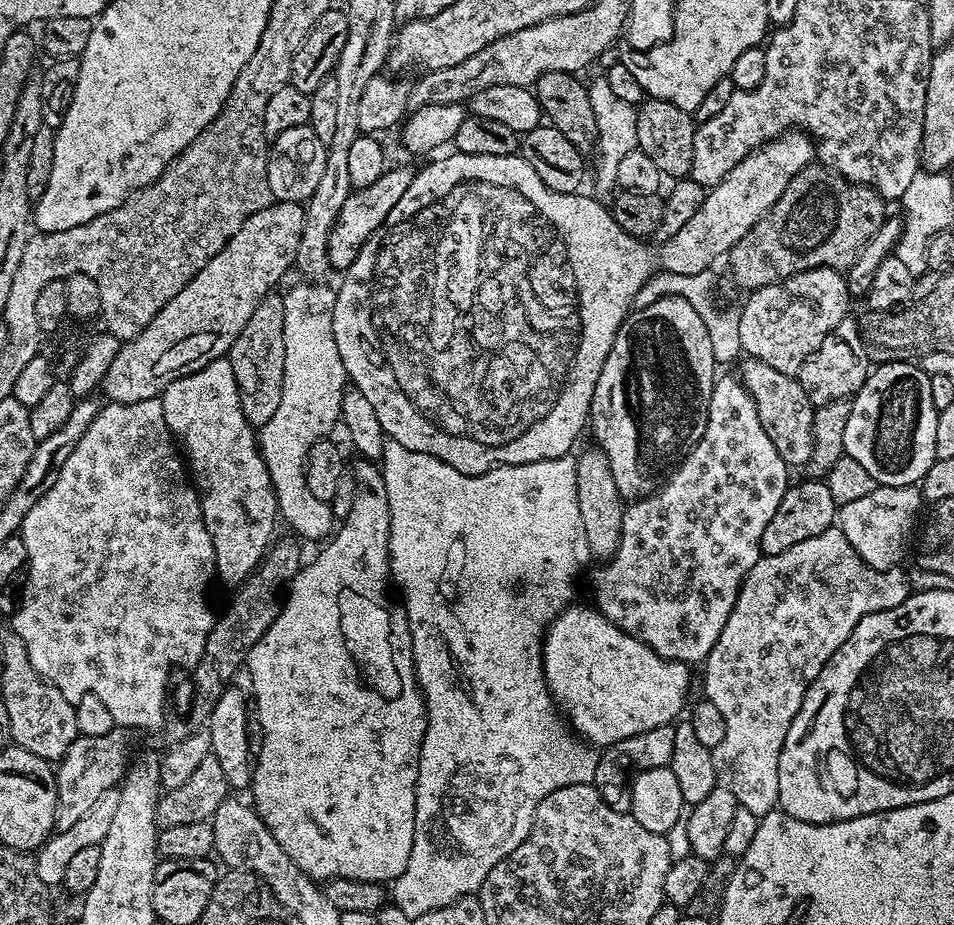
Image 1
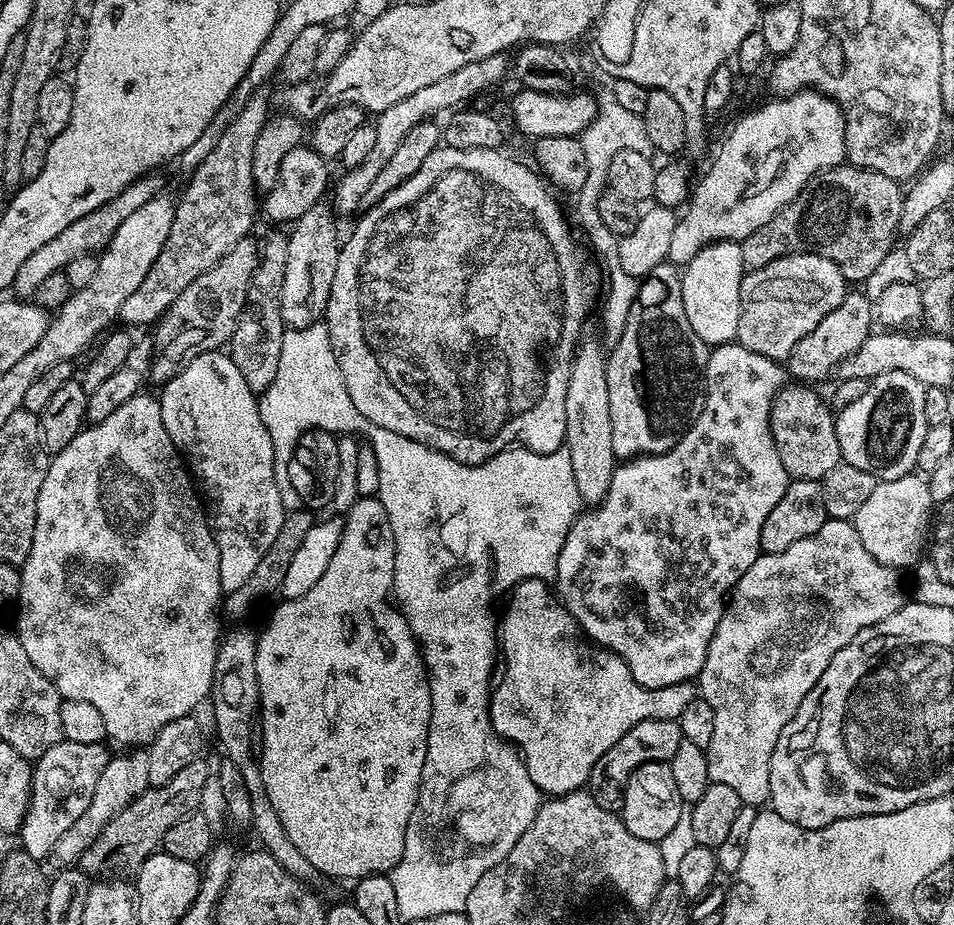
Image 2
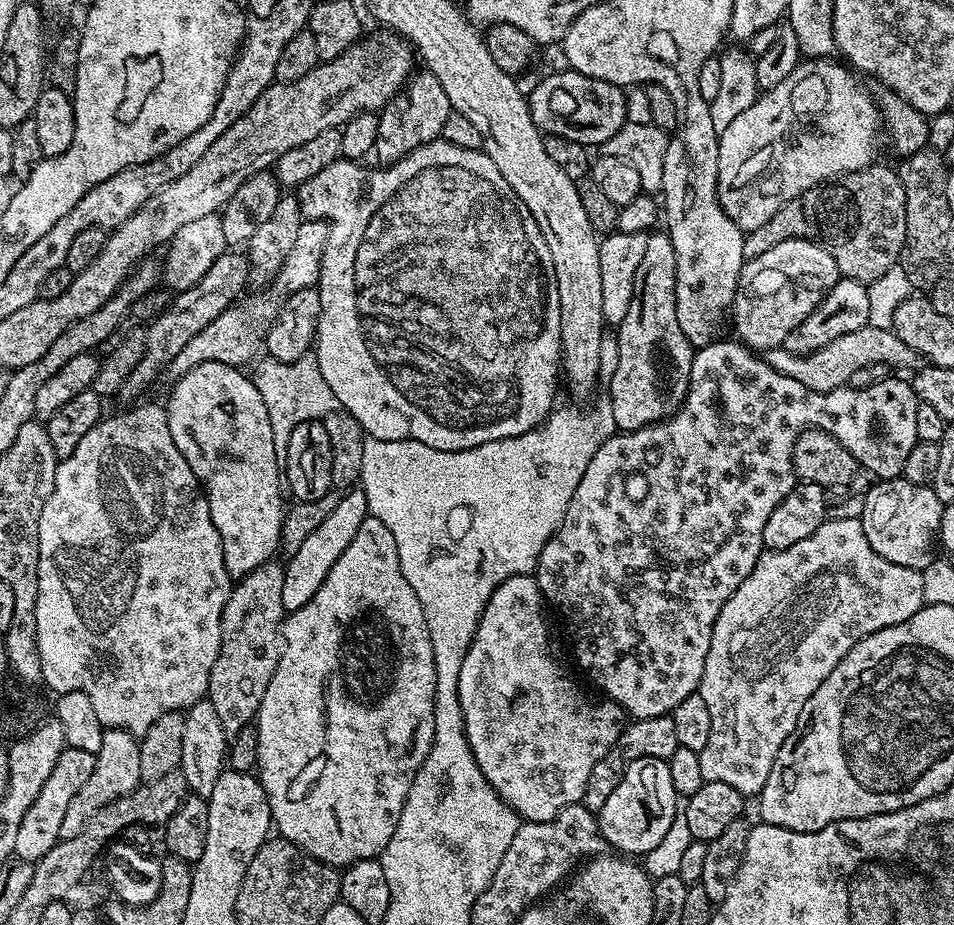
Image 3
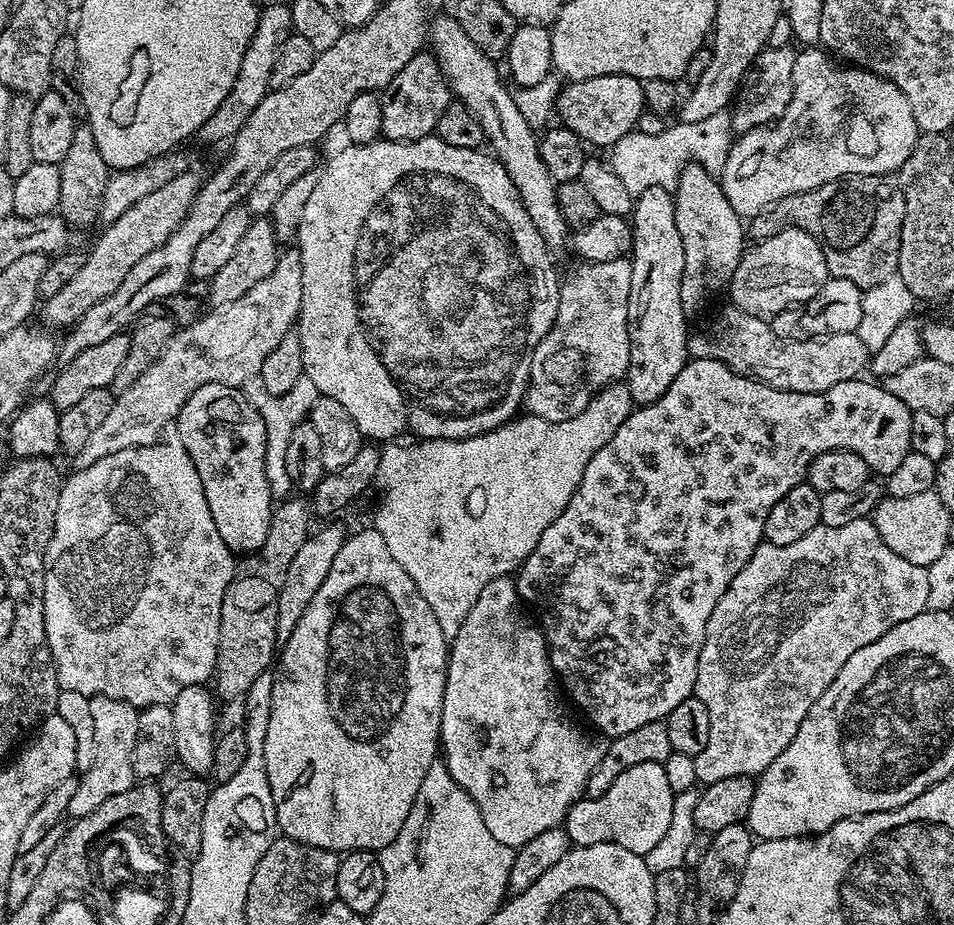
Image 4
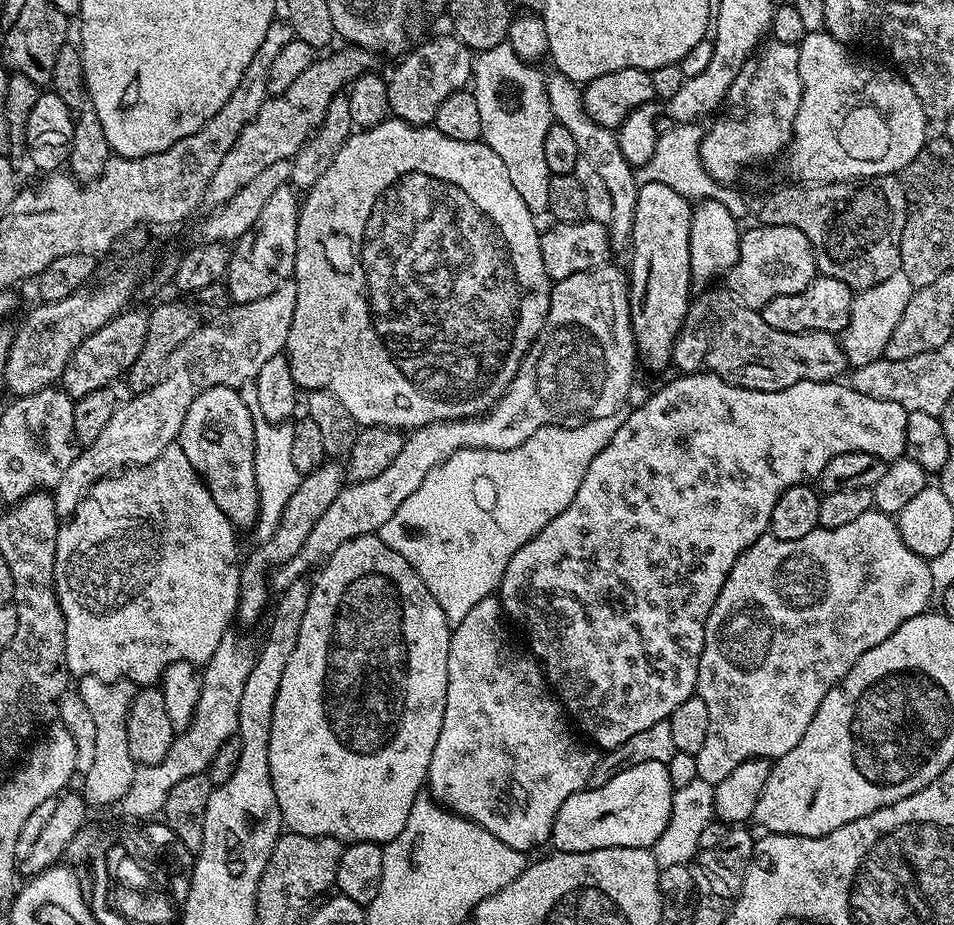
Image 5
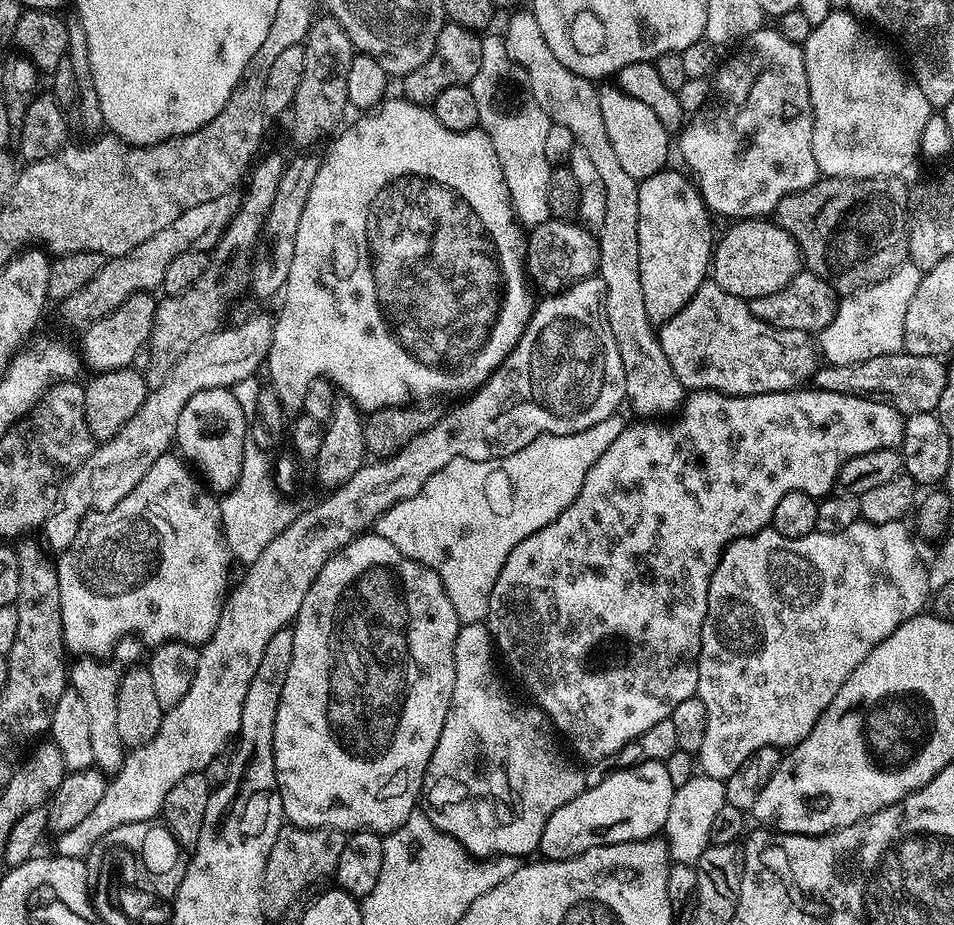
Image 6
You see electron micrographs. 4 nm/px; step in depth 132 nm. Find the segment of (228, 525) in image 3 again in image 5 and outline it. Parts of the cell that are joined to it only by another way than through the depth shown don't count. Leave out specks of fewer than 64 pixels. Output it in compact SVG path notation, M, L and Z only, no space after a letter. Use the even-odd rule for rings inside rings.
M218 386L208 388L190 402L178 437L180 449L210 490L210 498L240 530L251 529L260 513L254 474L255 424L237 389Z

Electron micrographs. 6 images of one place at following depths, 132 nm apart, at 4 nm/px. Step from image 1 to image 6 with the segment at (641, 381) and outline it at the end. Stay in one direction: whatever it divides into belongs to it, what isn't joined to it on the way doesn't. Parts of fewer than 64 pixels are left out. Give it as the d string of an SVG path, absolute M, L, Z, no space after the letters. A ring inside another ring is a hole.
M663 170L639 181L638 262L642 302L646 302L646 314L656 326L674 318L710 276L713 217L700 197L699 187L681 172Z

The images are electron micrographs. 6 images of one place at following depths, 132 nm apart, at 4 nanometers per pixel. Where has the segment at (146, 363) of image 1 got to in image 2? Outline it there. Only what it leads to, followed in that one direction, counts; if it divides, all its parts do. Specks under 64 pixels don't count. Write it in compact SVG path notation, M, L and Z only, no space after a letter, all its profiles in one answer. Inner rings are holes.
M252 238L239 240L210 270L198 274L167 308L155 325L154 355L150 373L157 385L173 380L198 354L215 352L229 343L248 303L248 287L260 261L258 244Z

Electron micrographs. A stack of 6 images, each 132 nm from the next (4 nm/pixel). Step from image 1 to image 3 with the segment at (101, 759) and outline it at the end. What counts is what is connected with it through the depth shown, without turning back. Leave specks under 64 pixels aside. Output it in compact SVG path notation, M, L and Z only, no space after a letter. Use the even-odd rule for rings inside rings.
M65 747L64 752L58 756L58 762L54 764L50 778L46 778L46 783L42 785L38 798L34 798L30 810L26 810L26 815L22 817L22 826L18 826L18 835L14 841L15 859L35 862L56 845L62 830L62 817L66 815L74 794L78 794L78 790L82 790L83 784L89 780L90 774L94 774L95 761L95 752Z

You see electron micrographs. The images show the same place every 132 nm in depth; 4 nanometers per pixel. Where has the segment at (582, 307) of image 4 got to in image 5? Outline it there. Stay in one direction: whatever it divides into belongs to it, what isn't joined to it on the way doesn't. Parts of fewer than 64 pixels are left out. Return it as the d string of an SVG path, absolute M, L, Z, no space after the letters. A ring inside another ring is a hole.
M609 262L601 268L582 270L578 274L570 274L570 278L555 281L542 330L534 338L530 350L518 366L518 374L512 379L508 389L500 395L499 400L479 418L443 420L411 429L407 433L402 450L398 453L398 458L394 458L394 462L390 462L390 466L386 466L386 470L382 470L378 478L370 478L357 484L349 483L338 494L338 498L330 502L330 507L322 510L322 518L318 518L318 522L314 522L314 530L310 530L310 538L306 538L298 554L294 554L271 573L271 583L277 584L277 589L280 590L289 588L294 581L308 574L304 572L311 573L317 565L332 556L334 550L342 546L342 542L379 533L380 528L386 526L390 518L394 518L398 506L402 506L402 502L406 502L406 498L410 498L410 494L414 494L414 490L422 486L422 478L426 478L431 468L446 462L446 458L450 458L450 454L454 454L460 448L485 448L499 452L512 450L522 446L522 442L526 442L526 438L530 438L530 434L534 434L540 428L573 428L585 424L587 420L606 418L606 414L621 411L625 407L624 399L632 388L632 375L635 374L636 368L638 369L638 357L628 309L630 280L625 269L623 272L622 269L615 268L614 264Z

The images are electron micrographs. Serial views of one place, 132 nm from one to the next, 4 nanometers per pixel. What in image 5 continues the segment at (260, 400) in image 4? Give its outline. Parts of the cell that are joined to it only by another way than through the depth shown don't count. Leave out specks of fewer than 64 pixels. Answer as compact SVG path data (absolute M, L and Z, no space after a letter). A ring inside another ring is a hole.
M247 380L237 388L242 402L248 400L246 406L255 424L255 454L254 454L254 474L255 485L259 496L259 515L253 525L253 533L256 532L257 541L268 540L274 530L277 529L278 522L284 513L286 503L300 485L302 473L295 469L291 459L291 439L293 438L293 428L291 423L271 424L262 418L261 407L258 403L258 388L255 380Z

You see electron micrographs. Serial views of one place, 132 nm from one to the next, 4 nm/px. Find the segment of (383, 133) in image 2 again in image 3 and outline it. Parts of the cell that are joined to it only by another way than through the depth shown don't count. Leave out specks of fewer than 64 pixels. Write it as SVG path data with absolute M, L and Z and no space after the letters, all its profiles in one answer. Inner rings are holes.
M323 218L316 219L301 219L294 247L290 250L290 254L286 254L286 262L282 264L282 270L278 270L271 284L259 291L262 293L252 297L249 295L227 308L222 314L218 314L218 318L214 318L214 322L210 322L210 326L206 326L202 334L194 334L194 338L190 338L190 342L186 342L182 350L178 350L178 354L168 367L168 372L174 374L173 377L186 375L190 370L194 370L194 366L202 362L245 366L244 364L248 363L251 365L261 355L270 326L279 320L280 311L287 302L288 296L303 288L316 288L320 283L322 254L326 250L328 241L328 221Z

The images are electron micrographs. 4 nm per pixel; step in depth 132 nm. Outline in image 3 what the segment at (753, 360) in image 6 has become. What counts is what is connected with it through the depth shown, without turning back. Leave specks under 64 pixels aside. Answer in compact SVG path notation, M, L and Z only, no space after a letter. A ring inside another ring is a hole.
M868 323L862 330L842 334L842 338L836 338L834 342L830 342L830 346L822 346L822 350L814 350L814 354L795 356L790 354L790 350L781 346L770 349L766 354L766 361L774 370L786 374L786 378L794 378L794 382L802 382L802 386L810 390L829 392L835 388L845 387L850 374L863 370L865 366L885 364L890 370L912 367L915 369L918 357L916 352L910 350L910 346L906 346L906 342L902 342L902 338L898 338L898 334L891 328L876 328Z

